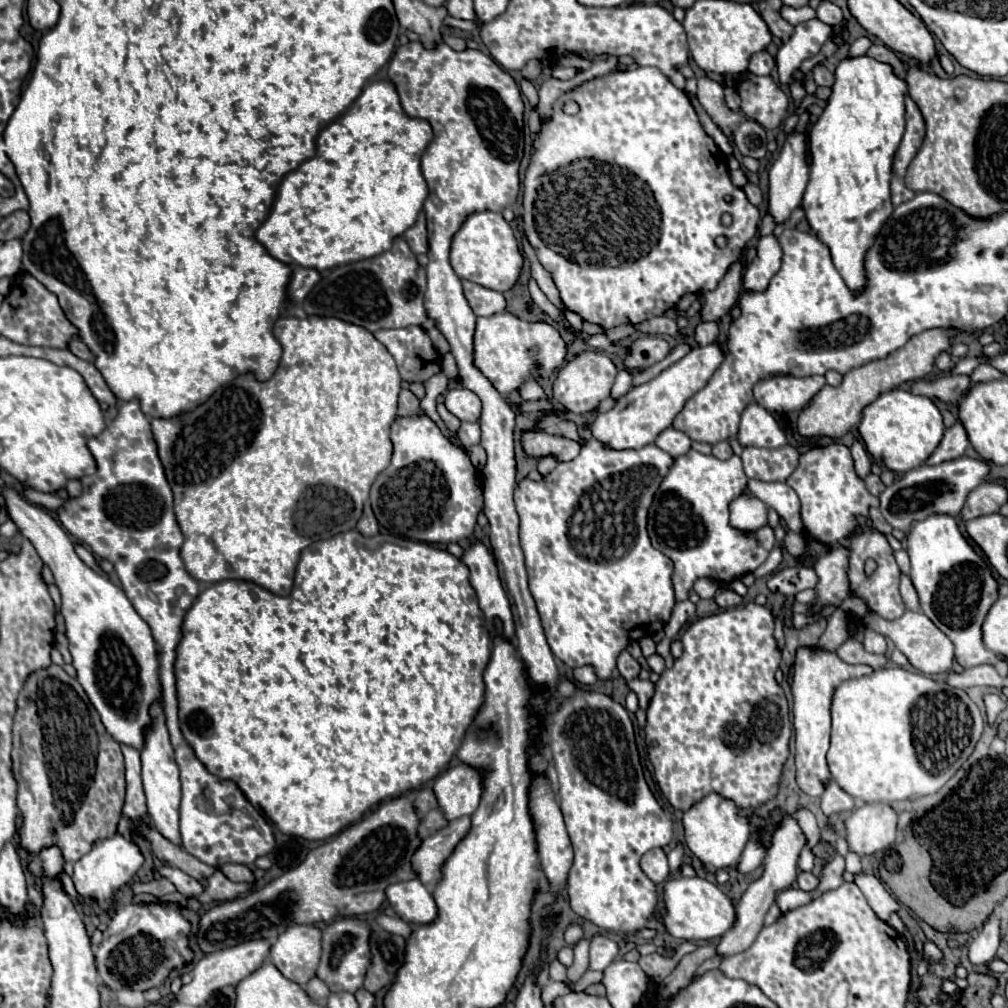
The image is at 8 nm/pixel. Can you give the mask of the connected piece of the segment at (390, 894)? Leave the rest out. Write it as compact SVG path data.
M418 879L392 883L384 893L390 907L406 923L426 925L426 921L434 921L434 897L430 897L430 891Z

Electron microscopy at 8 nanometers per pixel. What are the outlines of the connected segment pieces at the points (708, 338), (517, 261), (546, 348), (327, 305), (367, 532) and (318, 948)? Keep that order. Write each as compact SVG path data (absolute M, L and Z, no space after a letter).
M700 323L694 331L694 339L698 345L710 345L718 339L718 325L716 323Z
M480 211L468 215L462 227L452 237L450 265L460 279L468 279L500 293L510 289L518 281L522 269L522 255L518 251L518 241L510 225L504 221L502 213Z
M504 311L490 317L478 317L474 333L474 367L502 395L518 389L532 375L550 375L562 365L566 345L558 331L548 323L526 323Z
M396 237L392 247L382 255L330 269L322 273L320 281L302 303L306 315L338 317L342 321L360 325L372 333L380 329L422 325L428 319L424 309L426 271L418 265L414 253L402 237Z
M366 505L366 509L364 509L364 513L362 513L356 529L358 529L364 537L372 537L372 535L378 533L378 521L376 521L376 517L374 517L374 513L372 513L372 509L370 509L368 505Z
M290 925L278 935L270 949L270 961L284 977L306 985L316 975L318 957L322 955L322 929L314 925Z

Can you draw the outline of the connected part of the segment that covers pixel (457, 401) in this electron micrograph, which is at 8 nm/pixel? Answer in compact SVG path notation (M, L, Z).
M452 387L444 395L446 409L456 415L460 421L478 421L480 419L480 399L466 387Z

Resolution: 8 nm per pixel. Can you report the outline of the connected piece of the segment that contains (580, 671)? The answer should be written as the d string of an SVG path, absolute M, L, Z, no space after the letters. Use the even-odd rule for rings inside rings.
M578 667L578 669L574 669L574 679L580 685L592 685L592 683L598 681L596 675L594 675L594 669L590 669L590 667Z

